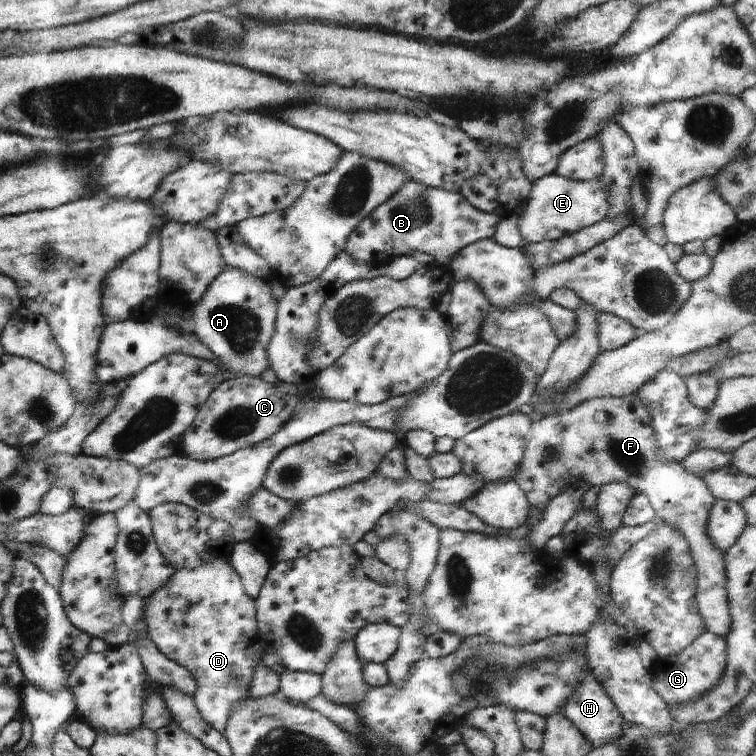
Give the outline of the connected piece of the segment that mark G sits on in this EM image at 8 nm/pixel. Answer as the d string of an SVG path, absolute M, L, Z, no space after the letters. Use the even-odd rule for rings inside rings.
M706 631L679 653L665 659L658 658L649 672L652 674L654 690L668 706L674 706L683 705L707 693L720 680L726 665L727 642L725 638Z

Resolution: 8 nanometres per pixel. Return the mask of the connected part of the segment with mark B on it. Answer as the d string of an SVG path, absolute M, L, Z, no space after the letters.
M408 180L386 202L379 204L353 230L345 244L345 250L357 261L374 261L386 263L394 257L410 255L414 252L426 253L434 257L436 264L448 265L465 246L473 242L492 238L500 217L494 213L487 213L472 206L461 194L429 187L422 183Z

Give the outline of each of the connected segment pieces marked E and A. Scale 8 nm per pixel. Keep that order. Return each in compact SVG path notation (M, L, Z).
M555 172L545 175L532 183L525 210L518 215L519 231L526 242L541 243L547 240L558 240L574 234L583 228L607 217L609 203L608 191L601 180L573 181Z
M228 266L208 285L202 298L191 307L191 331L208 347L216 358L236 377L240 374L246 377L260 377L260 373L268 367L266 347L272 333L275 331L277 302L272 295L270 279L245 273L240 269L230 269Z

